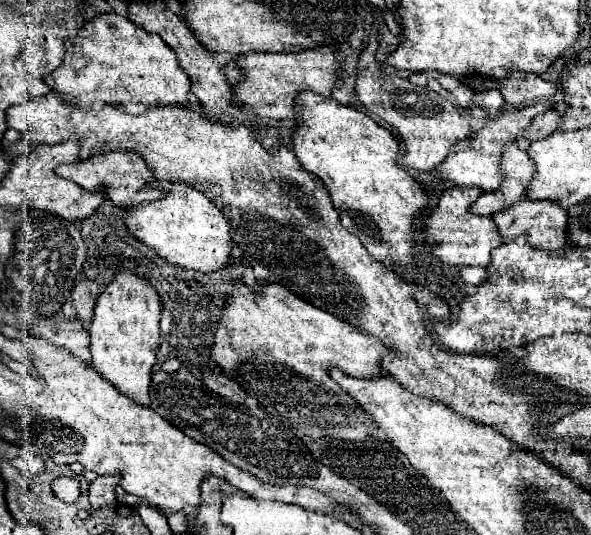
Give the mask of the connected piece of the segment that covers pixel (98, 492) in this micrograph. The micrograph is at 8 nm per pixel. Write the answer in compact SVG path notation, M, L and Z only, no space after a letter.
M98 476L90 484L90 504L92 508L104 508L116 500L116 486L118 478L116 476Z

